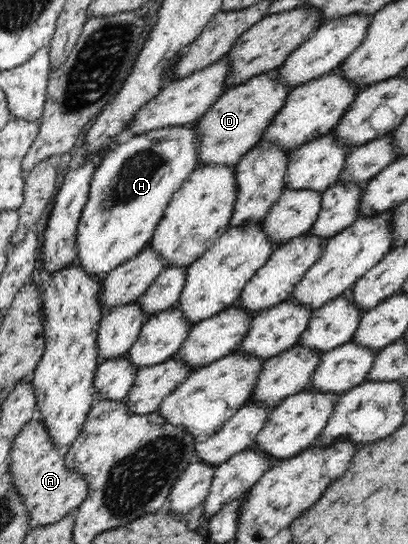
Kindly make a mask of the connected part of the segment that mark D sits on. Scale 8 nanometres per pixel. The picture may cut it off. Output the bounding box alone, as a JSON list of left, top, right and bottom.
[195,72,291,166]

